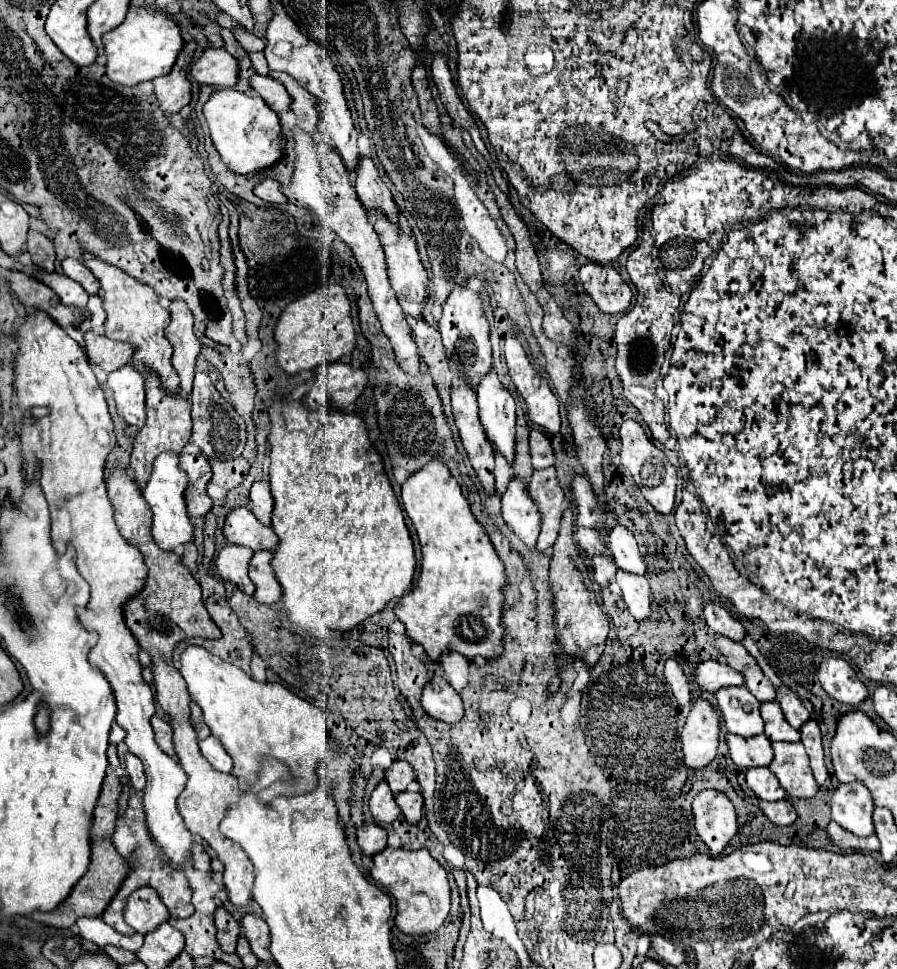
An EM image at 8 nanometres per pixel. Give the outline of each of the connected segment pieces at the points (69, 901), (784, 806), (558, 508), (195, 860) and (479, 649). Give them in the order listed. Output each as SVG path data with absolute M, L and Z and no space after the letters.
M108 773L104 785L102 785L102 791L100 791L100 797L98 797L98 803L96 803L96 809L94 809L94 819L92 819L92 839L90 839L90 845L92 845L92 855L90 855L90 865L88 865L88 871L86 875L74 885L74 889L70 891L70 895L50 913L40 913L40 911L34 911L32 915L28 915L28 919L36 921L36 923L42 923L42 925L50 925L50 927L58 927L58 929L70 929L74 927L76 919L80 917L100 917L102 911L106 909L106 905L110 903L110 899L114 897L114 893L118 891L128 867L124 863L124 859L120 859L118 851L114 849L110 837L114 833L114 825L116 825L116 819L118 819L118 813L116 813L116 799L120 795L120 779L114 775L114 773Z
M788 799L780 801L760 801L762 813L774 823L774 825L790 825L796 819L796 809Z
M546 467L532 473L532 479L528 483L528 495L542 515L542 529L536 541L536 549L548 551L558 537L564 503L564 493L556 481L554 467Z
M196 841L194 847L192 847L192 867L198 869L198 871L204 871L204 873L212 873L212 867L210 867L210 855L204 851L204 847Z
M436 455L436 457L430 457L430 461L426 465L422 465L422 469L418 469L416 473L412 473L404 485L402 485L402 505L410 517L410 521L414 523L416 527L416 533L418 533L418 539L420 539L420 545L422 545L422 571L420 571L420 579L418 579L418 585L414 589L410 589L404 597L398 599L398 603L394 605L394 613L396 617L406 625L406 633L410 639L418 641L420 645L424 645L426 653L430 659L438 659L442 651L450 649L450 651L458 651L462 653L466 659L474 659L476 655L482 655L482 657L498 657L502 653L502 647L500 647L500 641L502 641L502 621L500 621L500 613L502 613L502 587L506 583L506 577L504 577L504 565L500 561L500 557L496 555L488 535L484 533L484 529L480 527L480 523L474 519L474 515L470 513L470 505L466 501L466 497L462 495L462 489L460 489L460 483L452 477L450 469L446 467L446 461L442 455Z

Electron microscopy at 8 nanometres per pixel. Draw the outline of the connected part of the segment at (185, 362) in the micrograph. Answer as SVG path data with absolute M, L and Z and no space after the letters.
M172 301L168 311L170 311L170 325L166 327L166 337L174 345L172 365L180 377L182 395L188 397L192 391L194 361L200 353L200 341L192 333L194 319L184 301Z

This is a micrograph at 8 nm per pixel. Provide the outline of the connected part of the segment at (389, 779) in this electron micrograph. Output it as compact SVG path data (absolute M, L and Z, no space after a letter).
M396 759L388 769L386 769L386 783L390 785L390 789L394 793L400 793L400 791L406 791L406 785L410 781L414 781L414 769L410 767L408 761L400 761Z

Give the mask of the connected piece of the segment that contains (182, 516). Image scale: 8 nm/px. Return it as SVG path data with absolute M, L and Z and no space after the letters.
M164 451L156 457L154 465L152 465L152 473L148 483L142 489L142 497L146 499L150 511L152 511L152 535L156 539L156 543L162 549L168 551L180 551L184 547L184 543L192 541L192 523L190 517L186 515L186 503L184 503L184 489L188 483L188 475L186 471L180 469L180 453L176 451Z

